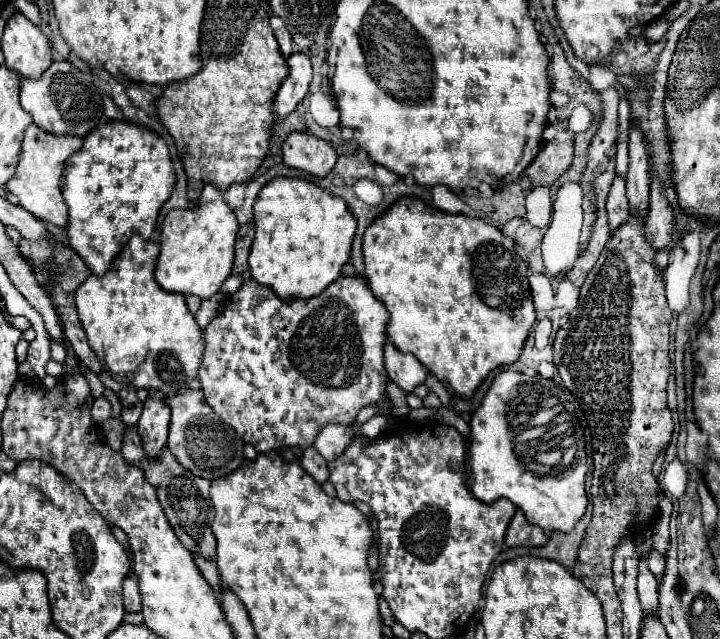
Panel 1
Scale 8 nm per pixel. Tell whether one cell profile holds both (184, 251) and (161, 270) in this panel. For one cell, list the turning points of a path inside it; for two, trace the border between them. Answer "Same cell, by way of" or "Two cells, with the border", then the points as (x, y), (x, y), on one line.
Same cell, by way of (173, 264)

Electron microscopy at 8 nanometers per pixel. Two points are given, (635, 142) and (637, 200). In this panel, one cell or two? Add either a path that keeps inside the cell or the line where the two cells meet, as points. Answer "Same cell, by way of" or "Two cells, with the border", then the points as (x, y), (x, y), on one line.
Same cell, by way of (640, 188), (639, 198)

